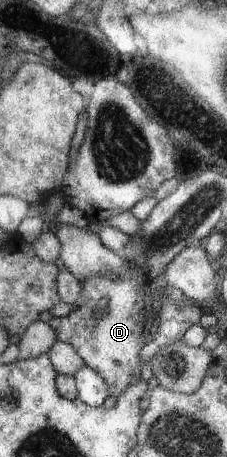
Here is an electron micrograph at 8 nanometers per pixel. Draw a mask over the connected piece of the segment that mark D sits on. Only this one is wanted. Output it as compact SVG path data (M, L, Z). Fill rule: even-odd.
M139 266L133 267L133 274L125 278L107 278L93 276L82 284L83 292L73 313L61 318L58 328L58 340L73 345L86 365L99 372L107 382L109 396L118 398L129 390L129 386L137 384L141 376L141 352L149 335L150 328L145 323L145 299L143 280L148 279ZM107 298L105 311L99 320L94 320L99 302Z

